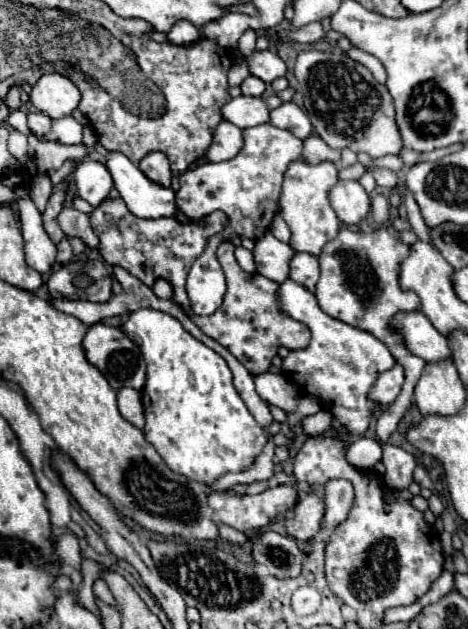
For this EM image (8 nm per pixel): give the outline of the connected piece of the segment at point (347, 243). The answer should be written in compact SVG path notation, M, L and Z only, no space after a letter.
M388 225L380 227L372 233L356 233L352 229L340 229L338 237L334 241L328 241L320 253L320 281L316 285L316 299L318 305L324 313L328 313L334 319L340 319L356 329L368 331L374 335L378 341L382 341L392 357L406 367L406 385L402 387L402 393L390 405L388 411L384 411L378 417L376 425L376 435L384 443L390 433L396 429L402 411L406 409L408 401L414 399L414 387L420 381L422 369L426 361L412 353L408 349L408 343L404 339L402 329L392 325L392 319L396 313L410 313L410 311L420 311L422 303L416 297L414 291L402 289L398 277L400 277L400 263L410 255L410 245L400 239L400 233Z

